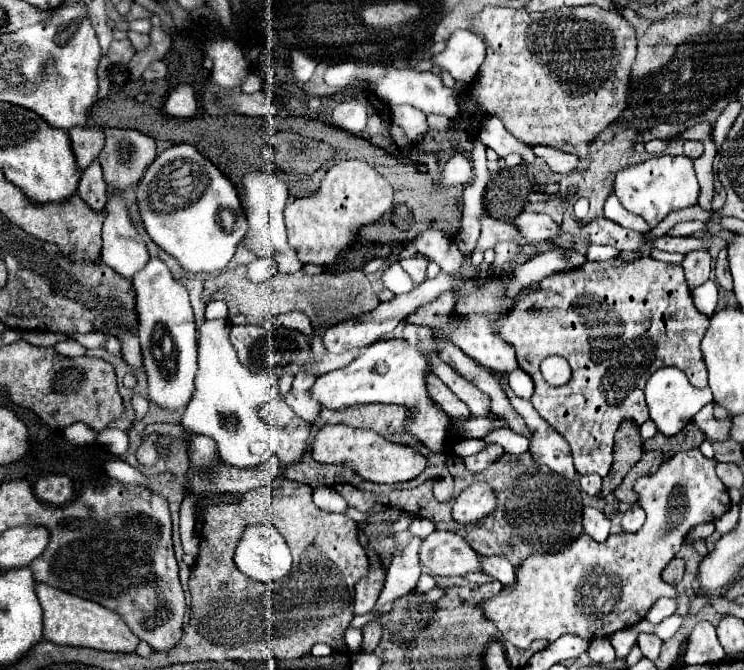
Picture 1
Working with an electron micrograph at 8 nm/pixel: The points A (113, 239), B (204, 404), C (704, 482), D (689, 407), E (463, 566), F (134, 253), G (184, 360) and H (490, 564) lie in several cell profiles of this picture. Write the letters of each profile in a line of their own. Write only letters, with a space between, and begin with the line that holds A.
A F
B
C
D
E
G
H

